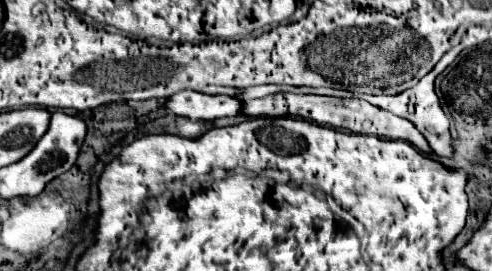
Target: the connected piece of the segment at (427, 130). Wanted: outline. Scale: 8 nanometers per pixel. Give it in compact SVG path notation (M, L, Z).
M454 44L453 48L437 62L437 66L427 74L427 76L423 76L421 78L421 82L417 84L417 86L413 86L413 88L409 88L407 92L401 92L401 94L395 94L395 96L386 96L386 95L362 95L364 100L367 102L371 102L373 106L379 106L379 108L383 108L383 110L389 110L389 112L395 112L397 116L403 116L405 120L411 120L411 124L415 124L415 128L419 128L419 132L423 132L423 136L427 138L427 142L429 142L429 146L431 146L431 150L437 154L437 156L453 156L453 146L451 146L451 134L449 134L449 118L447 118L447 114L443 112L443 108L441 108L441 102L439 102L439 98L437 98L437 94L435 94L435 78L457 58L457 54L461 52L461 50L455 50L455 46L458 44Z

